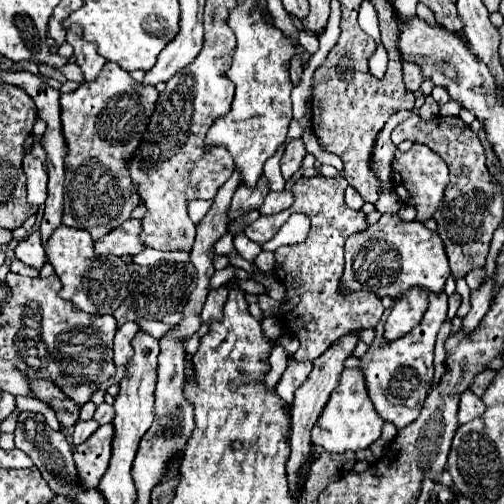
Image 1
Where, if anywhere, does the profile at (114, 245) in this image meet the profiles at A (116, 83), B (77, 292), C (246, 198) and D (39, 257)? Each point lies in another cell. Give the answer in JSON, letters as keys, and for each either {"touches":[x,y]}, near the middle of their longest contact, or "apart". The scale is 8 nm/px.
{"A":{"touches":[113,229]},"B":{"touches":[105,256]},"C":"apart","D":"apart"}

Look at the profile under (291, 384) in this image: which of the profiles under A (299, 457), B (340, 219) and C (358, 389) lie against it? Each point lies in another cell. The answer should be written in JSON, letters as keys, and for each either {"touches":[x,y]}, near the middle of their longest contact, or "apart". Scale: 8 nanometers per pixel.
{"A":{"touches":[303,382]},"B":{"touches":[300,360]},"C":"apart"}

